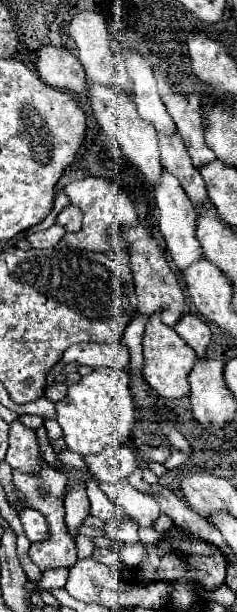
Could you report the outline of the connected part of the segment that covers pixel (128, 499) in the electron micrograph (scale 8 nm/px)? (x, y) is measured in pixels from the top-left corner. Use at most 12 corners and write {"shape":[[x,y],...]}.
{"shape":[[127,480],[97,484],[139,526],[153,526],[161,508]]}

